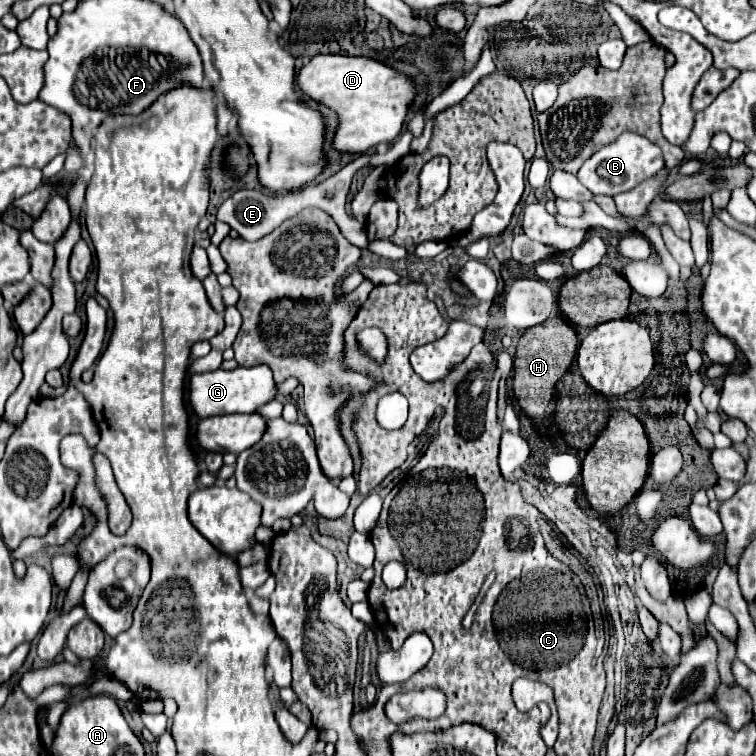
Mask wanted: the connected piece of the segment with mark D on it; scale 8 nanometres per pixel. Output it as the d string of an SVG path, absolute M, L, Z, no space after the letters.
M318 54L300 70L298 86L316 102L338 112L340 126L334 146L342 152L366 152L380 142L392 142L412 112L416 82L392 66L368 56Z

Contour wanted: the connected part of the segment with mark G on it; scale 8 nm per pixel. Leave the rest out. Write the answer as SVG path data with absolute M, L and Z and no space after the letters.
M258 364L252 368L238 366L236 370L214 370L206 374L190 376L190 406L192 412L200 418L232 414L232 412L254 412L260 406L268 404L278 396L278 388L274 376L266 364Z

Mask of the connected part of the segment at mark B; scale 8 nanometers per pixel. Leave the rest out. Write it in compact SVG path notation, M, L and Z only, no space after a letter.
M626 132L618 136L618 140L614 140L612 144L600 148L594 156L590 156L578 170L578 180L582 180L582 184L594 194L614 196L636 188L640 182L648 178L654 178L662 168L664 168L662 150L644 136L636 132Z

